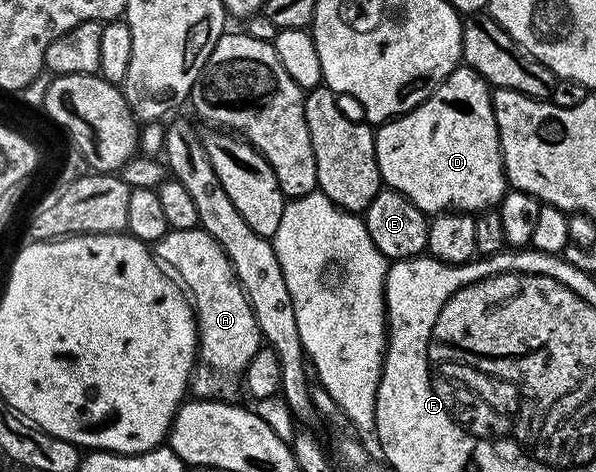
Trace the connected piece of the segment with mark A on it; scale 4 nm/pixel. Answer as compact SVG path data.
M201 228L168 230L165 236L161 236L159 242L154 243L153 253L168 271L175 270L176 275L174 274L174 277L176 279L179 277L183 281L184 287L182 286L182 289L189 295L189 301L195 312L199 344L197 347L197 365L189 383L190 393L199 400L234 399L236 397L234 394L240 393L241 379L247 371L249 360L253 360L253 356L261 349L261 335L257 328L257 320L253 316L253 308L233 272L231 261L225 256L221 244L217 244L217 240L213 240L213 236L209 236L209 232L205 232Z

